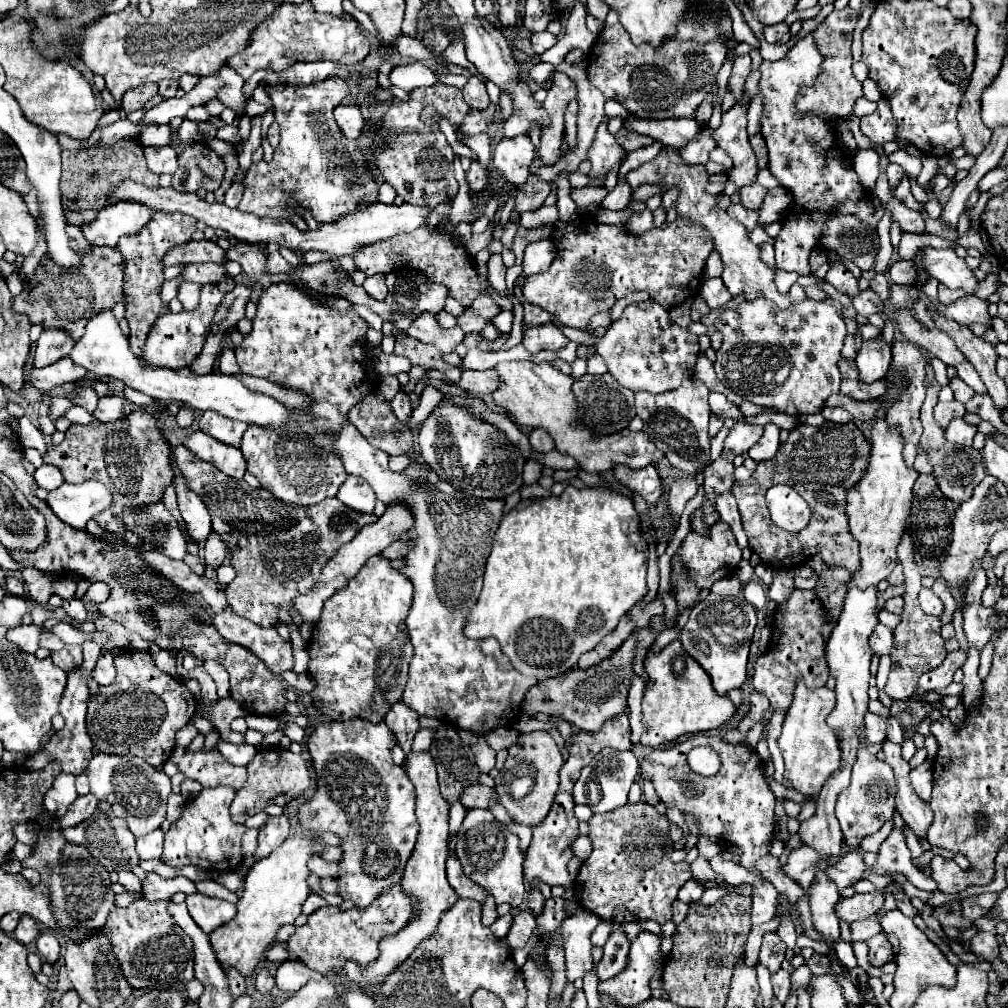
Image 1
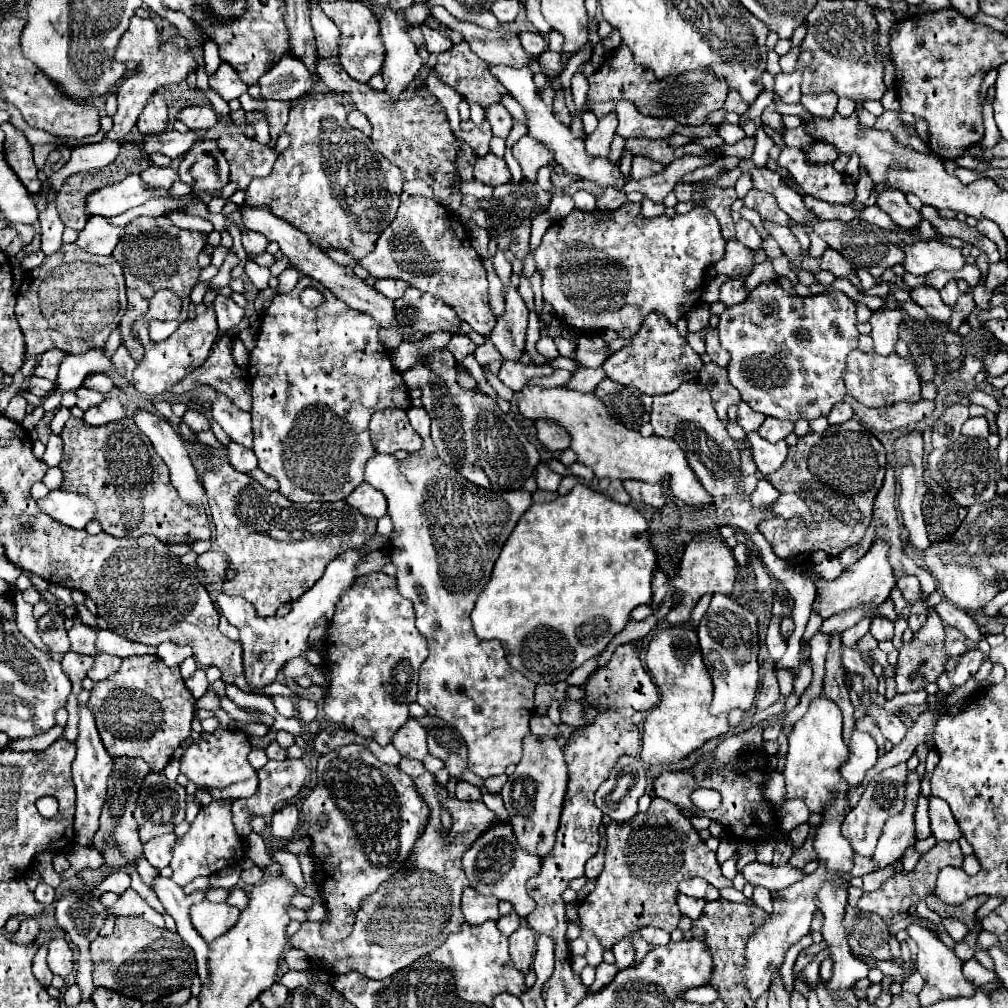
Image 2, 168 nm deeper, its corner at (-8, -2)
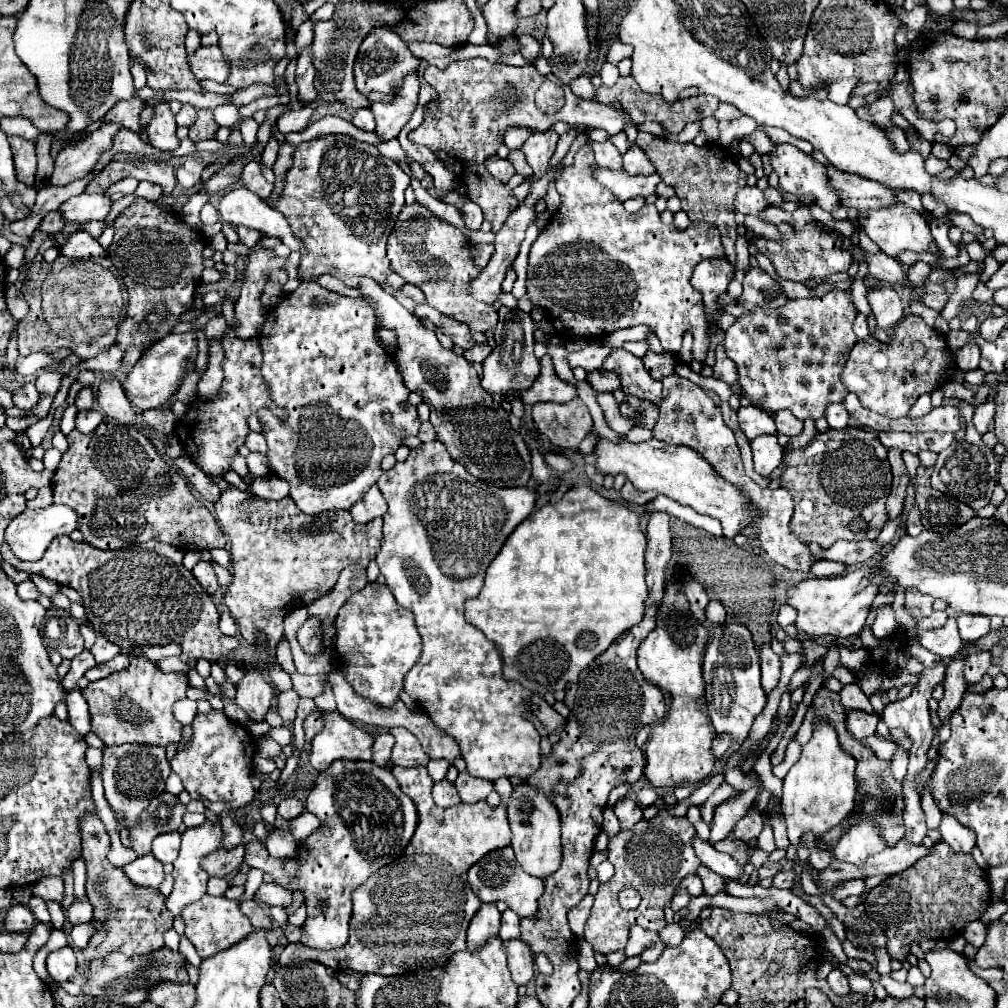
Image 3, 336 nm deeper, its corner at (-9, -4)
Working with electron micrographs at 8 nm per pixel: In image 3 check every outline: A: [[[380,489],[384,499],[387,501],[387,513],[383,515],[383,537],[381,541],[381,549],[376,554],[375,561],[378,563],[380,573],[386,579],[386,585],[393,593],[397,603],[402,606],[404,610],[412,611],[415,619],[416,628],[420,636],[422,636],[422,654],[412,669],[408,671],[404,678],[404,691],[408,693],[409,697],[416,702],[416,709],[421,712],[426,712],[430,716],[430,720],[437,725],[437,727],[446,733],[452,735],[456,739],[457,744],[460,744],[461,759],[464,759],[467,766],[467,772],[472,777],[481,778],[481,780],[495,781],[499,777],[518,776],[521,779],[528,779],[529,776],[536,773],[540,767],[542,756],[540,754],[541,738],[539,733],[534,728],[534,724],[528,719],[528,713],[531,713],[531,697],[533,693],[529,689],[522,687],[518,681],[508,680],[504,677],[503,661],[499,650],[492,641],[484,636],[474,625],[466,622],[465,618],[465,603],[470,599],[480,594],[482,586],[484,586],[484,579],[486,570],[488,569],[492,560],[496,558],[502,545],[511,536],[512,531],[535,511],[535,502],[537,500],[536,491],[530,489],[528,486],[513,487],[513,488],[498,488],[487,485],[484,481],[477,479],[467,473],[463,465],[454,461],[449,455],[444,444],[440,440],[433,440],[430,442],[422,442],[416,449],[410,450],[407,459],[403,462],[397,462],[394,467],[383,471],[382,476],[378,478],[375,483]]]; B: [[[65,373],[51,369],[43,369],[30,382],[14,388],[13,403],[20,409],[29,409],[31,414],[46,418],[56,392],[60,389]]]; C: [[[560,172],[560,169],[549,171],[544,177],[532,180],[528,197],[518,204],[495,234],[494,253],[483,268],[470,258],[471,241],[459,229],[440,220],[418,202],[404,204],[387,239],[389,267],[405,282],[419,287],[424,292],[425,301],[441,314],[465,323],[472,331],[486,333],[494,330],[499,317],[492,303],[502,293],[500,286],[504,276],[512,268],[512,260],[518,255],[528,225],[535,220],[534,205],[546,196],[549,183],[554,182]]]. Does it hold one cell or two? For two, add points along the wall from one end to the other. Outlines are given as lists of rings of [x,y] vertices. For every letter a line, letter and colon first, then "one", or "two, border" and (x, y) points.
A: one
B: two, border (31, 381), (39, 392), (39, 398), (31, 410)
C: two, border (482, 268), (471, 281), (470, 292), (476, 299), (491, 304)

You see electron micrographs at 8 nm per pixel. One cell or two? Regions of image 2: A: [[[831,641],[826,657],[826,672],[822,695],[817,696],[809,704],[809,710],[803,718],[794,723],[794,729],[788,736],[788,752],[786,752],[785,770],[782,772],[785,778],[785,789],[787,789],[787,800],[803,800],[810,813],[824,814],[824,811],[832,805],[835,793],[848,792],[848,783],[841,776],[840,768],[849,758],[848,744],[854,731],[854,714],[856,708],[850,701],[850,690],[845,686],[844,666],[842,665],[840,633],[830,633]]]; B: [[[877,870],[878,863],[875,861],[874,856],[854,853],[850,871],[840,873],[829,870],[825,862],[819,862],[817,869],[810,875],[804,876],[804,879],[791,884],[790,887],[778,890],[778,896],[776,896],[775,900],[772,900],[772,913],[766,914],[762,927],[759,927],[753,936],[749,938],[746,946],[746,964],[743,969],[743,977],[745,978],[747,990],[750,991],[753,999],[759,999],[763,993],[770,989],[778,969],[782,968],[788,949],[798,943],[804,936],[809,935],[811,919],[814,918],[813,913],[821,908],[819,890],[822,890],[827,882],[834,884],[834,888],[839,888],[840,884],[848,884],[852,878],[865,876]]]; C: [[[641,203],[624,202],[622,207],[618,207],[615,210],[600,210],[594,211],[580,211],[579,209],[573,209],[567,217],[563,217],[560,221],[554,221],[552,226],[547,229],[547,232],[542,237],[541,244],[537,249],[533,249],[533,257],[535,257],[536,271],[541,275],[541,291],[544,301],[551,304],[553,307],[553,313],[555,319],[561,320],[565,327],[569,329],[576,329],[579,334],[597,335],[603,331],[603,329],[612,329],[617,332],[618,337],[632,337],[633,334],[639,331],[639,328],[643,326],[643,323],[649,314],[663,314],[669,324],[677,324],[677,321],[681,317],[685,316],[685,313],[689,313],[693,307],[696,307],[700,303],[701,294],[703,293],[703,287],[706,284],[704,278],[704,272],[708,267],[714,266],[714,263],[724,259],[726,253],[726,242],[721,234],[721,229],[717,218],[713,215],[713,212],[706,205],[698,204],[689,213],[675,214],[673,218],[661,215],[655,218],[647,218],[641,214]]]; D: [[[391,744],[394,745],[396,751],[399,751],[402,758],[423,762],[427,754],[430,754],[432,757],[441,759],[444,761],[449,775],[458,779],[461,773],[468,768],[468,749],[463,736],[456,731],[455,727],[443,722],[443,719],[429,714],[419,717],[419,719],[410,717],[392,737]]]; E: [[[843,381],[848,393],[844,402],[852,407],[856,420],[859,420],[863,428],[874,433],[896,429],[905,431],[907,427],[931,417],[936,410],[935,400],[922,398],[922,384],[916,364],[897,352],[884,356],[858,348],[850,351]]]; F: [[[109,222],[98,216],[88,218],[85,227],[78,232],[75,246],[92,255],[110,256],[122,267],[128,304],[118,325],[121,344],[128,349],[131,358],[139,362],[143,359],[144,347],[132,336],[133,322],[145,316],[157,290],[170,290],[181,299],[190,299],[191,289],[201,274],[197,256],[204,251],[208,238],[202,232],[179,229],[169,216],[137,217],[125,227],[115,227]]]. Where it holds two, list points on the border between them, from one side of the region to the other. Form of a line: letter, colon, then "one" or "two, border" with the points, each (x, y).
A: two, border (822, 694), (829, 698), (840, 710), (841, 735), (847, 744)
B: one
C: one
D: two, border (418, 719), (418, 723), (426, 733), (425, 743), (428, 753)
E: two, border (847, 394), (869, 407), (888, 406), (901, 401), (916, 402), (921, 399)
F: two, border (125, 227), (121, 237), (110, 252), (110, 256)

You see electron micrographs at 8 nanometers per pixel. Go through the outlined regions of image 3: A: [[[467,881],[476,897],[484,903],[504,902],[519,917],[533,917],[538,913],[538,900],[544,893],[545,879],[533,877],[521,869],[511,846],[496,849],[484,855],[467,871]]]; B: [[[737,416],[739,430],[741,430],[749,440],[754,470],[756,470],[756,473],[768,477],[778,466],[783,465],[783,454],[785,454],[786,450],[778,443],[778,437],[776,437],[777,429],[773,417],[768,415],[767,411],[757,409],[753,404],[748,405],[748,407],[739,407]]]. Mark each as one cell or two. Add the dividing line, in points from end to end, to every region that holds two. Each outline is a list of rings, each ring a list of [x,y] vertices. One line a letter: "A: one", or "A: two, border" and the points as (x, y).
A: one
B: two, border (776, 434), (764, 433), (749, 440)

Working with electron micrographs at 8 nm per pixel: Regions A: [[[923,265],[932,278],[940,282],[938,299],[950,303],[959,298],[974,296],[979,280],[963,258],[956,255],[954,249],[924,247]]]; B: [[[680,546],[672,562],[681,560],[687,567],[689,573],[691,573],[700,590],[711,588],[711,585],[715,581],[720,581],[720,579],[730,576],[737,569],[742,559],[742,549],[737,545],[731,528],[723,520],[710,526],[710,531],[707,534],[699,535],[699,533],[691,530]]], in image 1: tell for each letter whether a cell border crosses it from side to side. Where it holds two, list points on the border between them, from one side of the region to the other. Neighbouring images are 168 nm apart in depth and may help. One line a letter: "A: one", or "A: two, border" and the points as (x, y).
A: two, border (940, 284), (944, 284), (952, 289), (959, 288), (965, 294)
B: one

